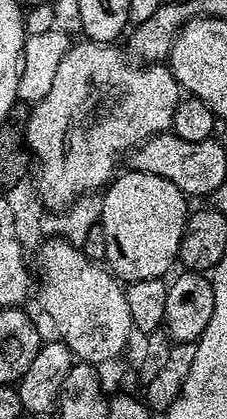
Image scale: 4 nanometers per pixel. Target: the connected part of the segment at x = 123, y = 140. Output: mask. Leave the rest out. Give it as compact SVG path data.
M77 41L70 45L67 56L63 56L47 96L30 109L25 129L25 140L35 159L41 202L50 206L48 209L53 212L64 211L81 195L92 194L108 186L118 169L117 157L121 153L122 157L154 134L166 133L172 127L175 108L183 97L181 86L168 65L138 64L117 44Z

